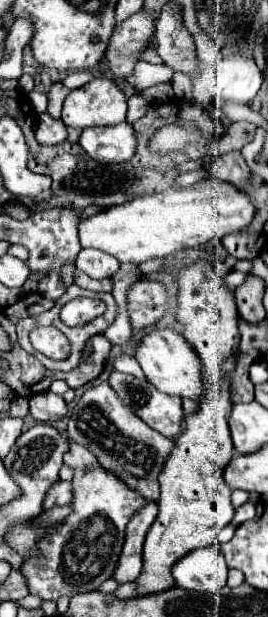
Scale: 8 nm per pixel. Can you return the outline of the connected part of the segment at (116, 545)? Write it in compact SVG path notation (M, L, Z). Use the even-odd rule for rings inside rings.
M101 465L93 469L77 469L73 489L73 513L63 523L57 523L57 529L39 543L41 555L27 559L21 567L29 583L29 591L41 599L57 601L61 595L71 597L75 593L95 591L103 581L111 579L125 541L125 527L133 513L147 503L145 497L133 493L129 485L117 481L117 477ZM109 521L115 529L109 529Z

